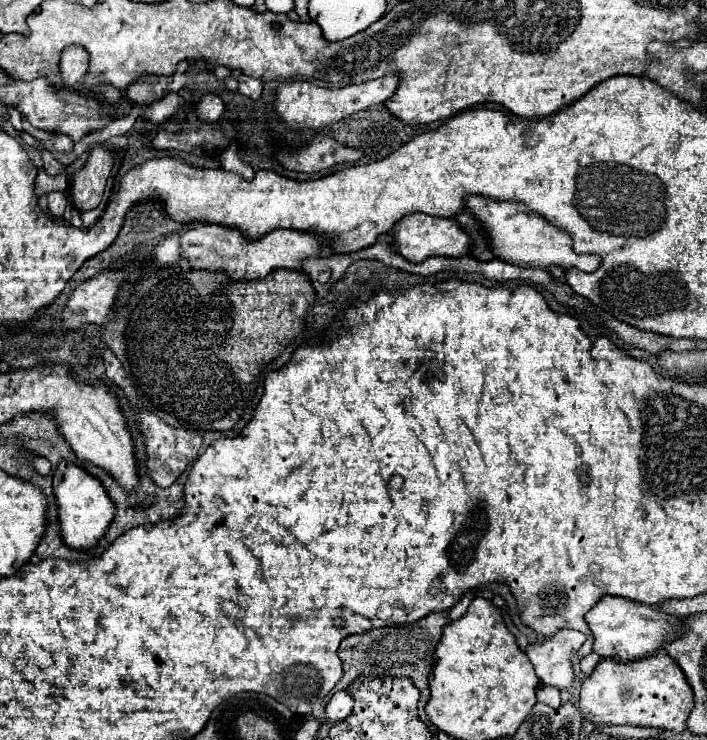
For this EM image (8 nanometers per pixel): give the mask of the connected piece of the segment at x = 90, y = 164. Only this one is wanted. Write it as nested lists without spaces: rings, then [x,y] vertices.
[[[102,144],[88,152],[86,166],[72,176],[72,202],[80,212],[88,212],[102,202],[112,166],[114,158]]]

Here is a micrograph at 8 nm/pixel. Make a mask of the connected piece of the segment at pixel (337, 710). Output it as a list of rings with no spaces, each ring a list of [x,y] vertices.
[[[348,690],[336,692],[332,696],[332,700],[326,704],[326,716],[328,716],[328,720],[332,720],[332,722],[344,720],[350,714],[350,710],[352,710],[352,702],[354,702],[354,698],[352,698],[352,694]]]

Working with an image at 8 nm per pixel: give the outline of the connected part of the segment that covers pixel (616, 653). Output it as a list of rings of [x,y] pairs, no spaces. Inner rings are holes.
[[[604,596],[588,614],[586,622],[594,634],[594,652],[602,658],[614,658],[620,662],[638,660],[658,652],[666,642],[678,638],[684,632],[684,618],[656,610],[618,596]]]

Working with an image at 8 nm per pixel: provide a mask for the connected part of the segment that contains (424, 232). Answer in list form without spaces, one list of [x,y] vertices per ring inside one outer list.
[[[410,214],[402,218],[402,222],[396,224],[394,228],[394,242],[400,248],[400,256],[404,256],[408,262],[420,264],[430,256],[450,256],[450,258],[460,258],[468,254],[470,250],[470,238],[466,232],[460,230],[456,220],[452,218],[432,218],[426,214]]]

